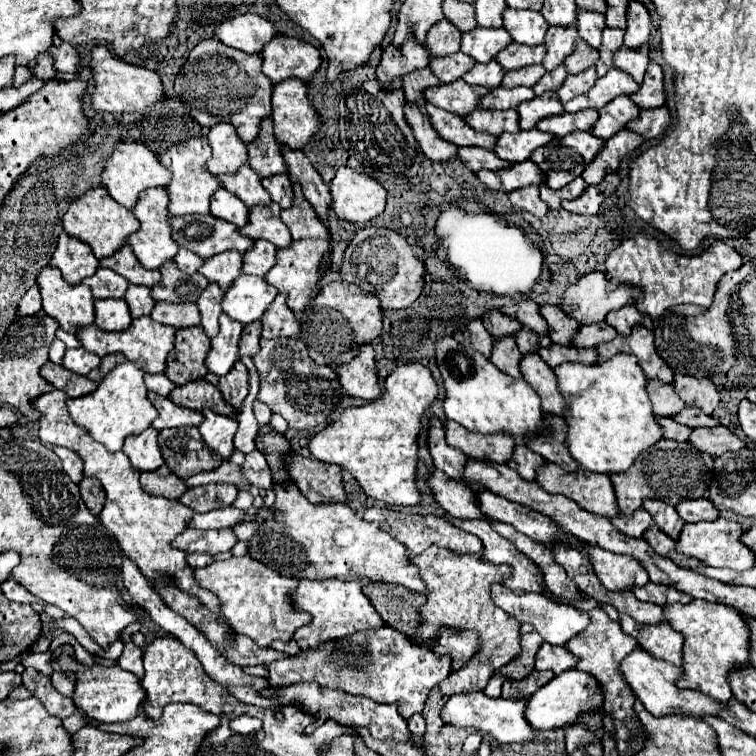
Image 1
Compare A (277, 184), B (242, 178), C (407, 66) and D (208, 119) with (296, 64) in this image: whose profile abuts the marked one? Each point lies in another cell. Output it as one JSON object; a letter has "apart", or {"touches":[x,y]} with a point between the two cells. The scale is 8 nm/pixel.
{"A":"apart","B":"apart","C":"apart","D":{"touches":[262,70]}}

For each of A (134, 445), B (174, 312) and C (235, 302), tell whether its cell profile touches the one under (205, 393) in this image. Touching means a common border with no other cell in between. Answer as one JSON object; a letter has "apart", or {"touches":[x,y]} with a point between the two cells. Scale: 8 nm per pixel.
{"A":"apart","B":"apart","C":"apart"}

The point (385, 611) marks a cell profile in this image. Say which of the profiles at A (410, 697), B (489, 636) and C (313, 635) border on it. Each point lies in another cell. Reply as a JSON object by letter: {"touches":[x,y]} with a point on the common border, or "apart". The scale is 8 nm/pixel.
{"A":{"touches":[399,631]},"B":{"touches":[419,615]},"C":{"touches":[372,603]}}

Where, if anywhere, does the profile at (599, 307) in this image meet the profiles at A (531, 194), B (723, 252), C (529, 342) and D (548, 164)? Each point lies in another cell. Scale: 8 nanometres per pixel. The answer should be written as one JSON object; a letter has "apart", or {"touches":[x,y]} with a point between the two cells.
{"A":"apart","B":{"touches":[624,284]},"C":"apart","D":"apart"}

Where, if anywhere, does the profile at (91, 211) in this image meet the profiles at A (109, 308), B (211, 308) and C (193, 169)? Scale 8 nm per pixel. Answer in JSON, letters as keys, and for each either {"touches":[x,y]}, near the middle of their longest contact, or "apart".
{"A":"apart","B":"apart","C":"apart"}

